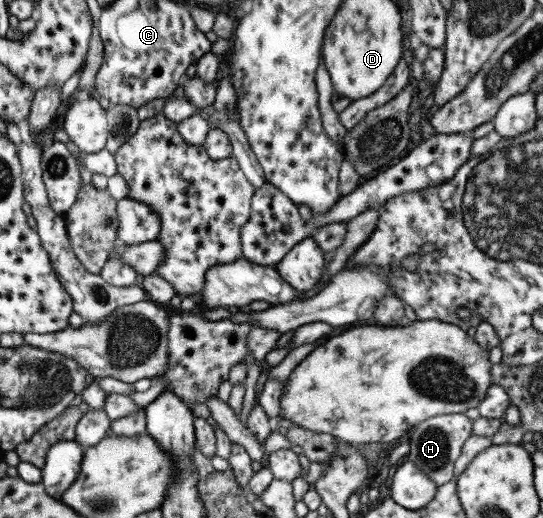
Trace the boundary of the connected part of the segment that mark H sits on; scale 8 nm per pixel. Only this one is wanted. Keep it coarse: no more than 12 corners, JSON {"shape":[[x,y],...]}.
{"shape":[[463,413],[427,418],[405,438],[405,460],[437,486],[471,434]]}

